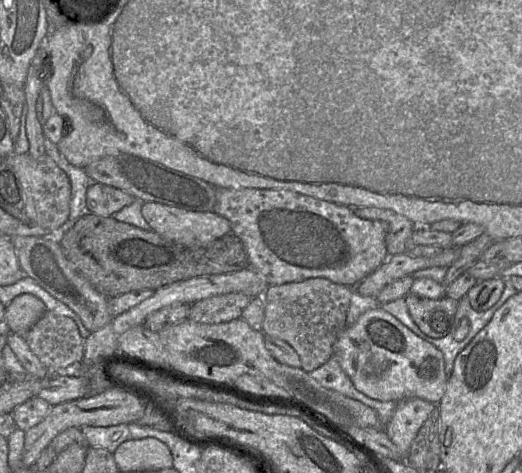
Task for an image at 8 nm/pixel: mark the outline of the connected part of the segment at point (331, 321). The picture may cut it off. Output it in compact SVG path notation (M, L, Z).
M324 278L269 286L262 296L265 307L262 332L294 348L300 357L301 369L310 373L332 358L334 345L347 326L353 293L353 287Z

